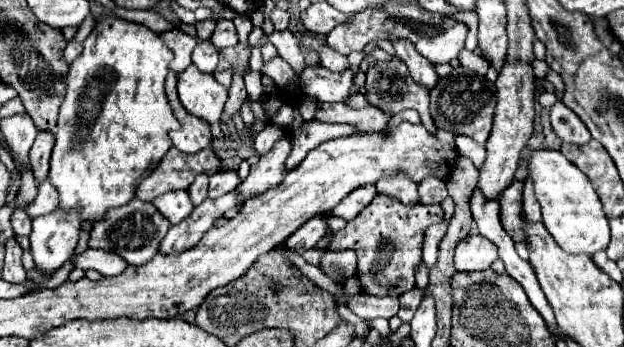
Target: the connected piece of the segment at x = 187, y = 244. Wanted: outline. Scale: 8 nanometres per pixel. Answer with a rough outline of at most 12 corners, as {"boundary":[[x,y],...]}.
{"boundary":[[237,191],[205,199],[167,231],[161,253],[199,243],[215,219],[239,203]]}

